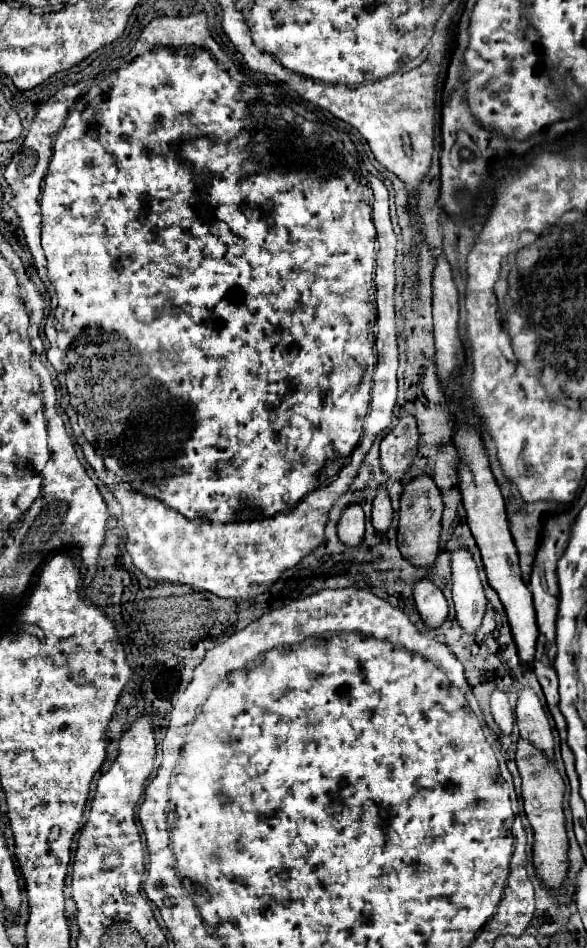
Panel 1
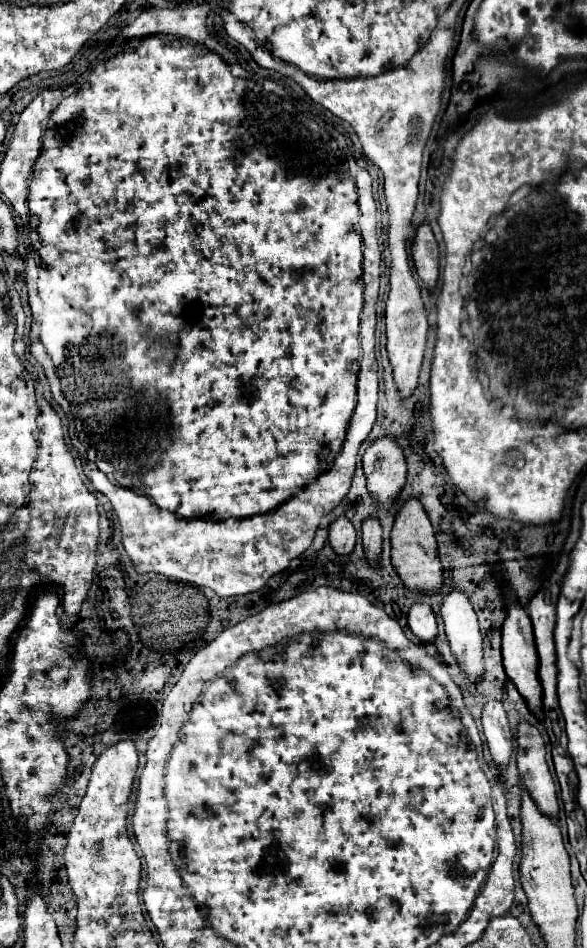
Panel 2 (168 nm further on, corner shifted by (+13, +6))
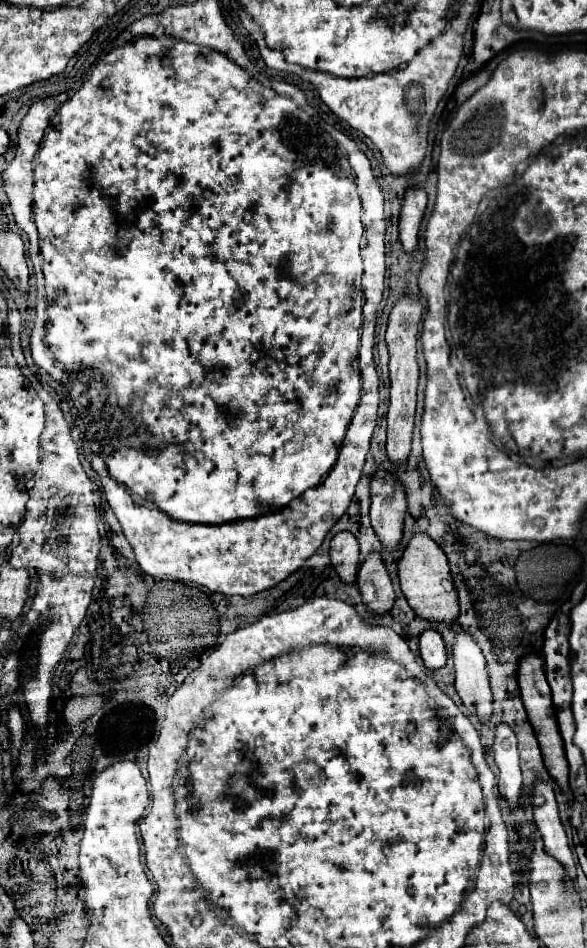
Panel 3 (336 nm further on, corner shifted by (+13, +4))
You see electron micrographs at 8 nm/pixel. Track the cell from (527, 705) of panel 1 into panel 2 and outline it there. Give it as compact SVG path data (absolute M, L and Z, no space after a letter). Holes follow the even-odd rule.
M521 719L517 725L515 741L517 741L517 765L523 783L527 785L527 791L531 793L531 797L535 799L535 803L541 807L543 813L557 819L559 813L557 793L545 761L545 745L539 729Z

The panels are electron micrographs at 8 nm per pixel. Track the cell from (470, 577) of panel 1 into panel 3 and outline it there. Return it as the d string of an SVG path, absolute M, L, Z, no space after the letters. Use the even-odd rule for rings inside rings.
M459 631L453 643L455 659L455 689L463 705L471 715L477 715L481 723L489 723L493 715L493 695L489 689L485 657L479 645L467 631Z

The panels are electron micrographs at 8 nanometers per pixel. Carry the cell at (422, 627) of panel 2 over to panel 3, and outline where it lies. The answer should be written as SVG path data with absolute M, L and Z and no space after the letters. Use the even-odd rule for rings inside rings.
M427 629L421 633L419 637L419 653L421 659L425 663L427 669L437 671L443 669L447 663L447 651L445 651L445 643L441 639L441 635L433 629Z

